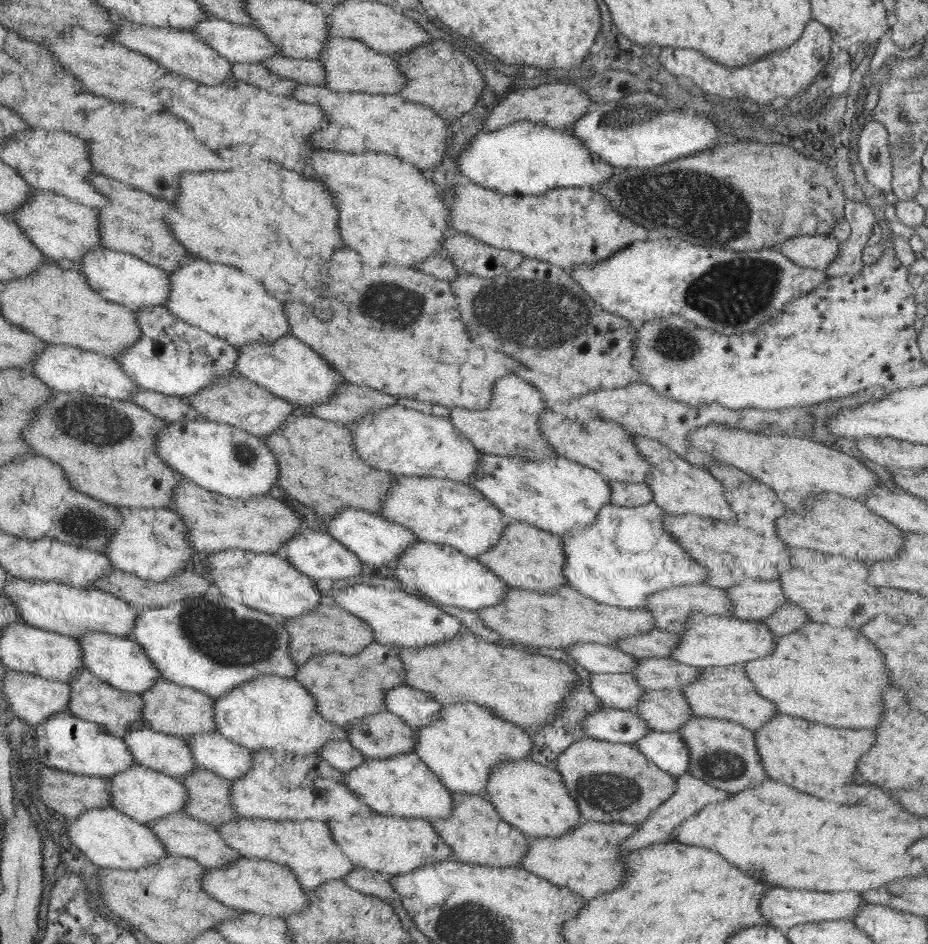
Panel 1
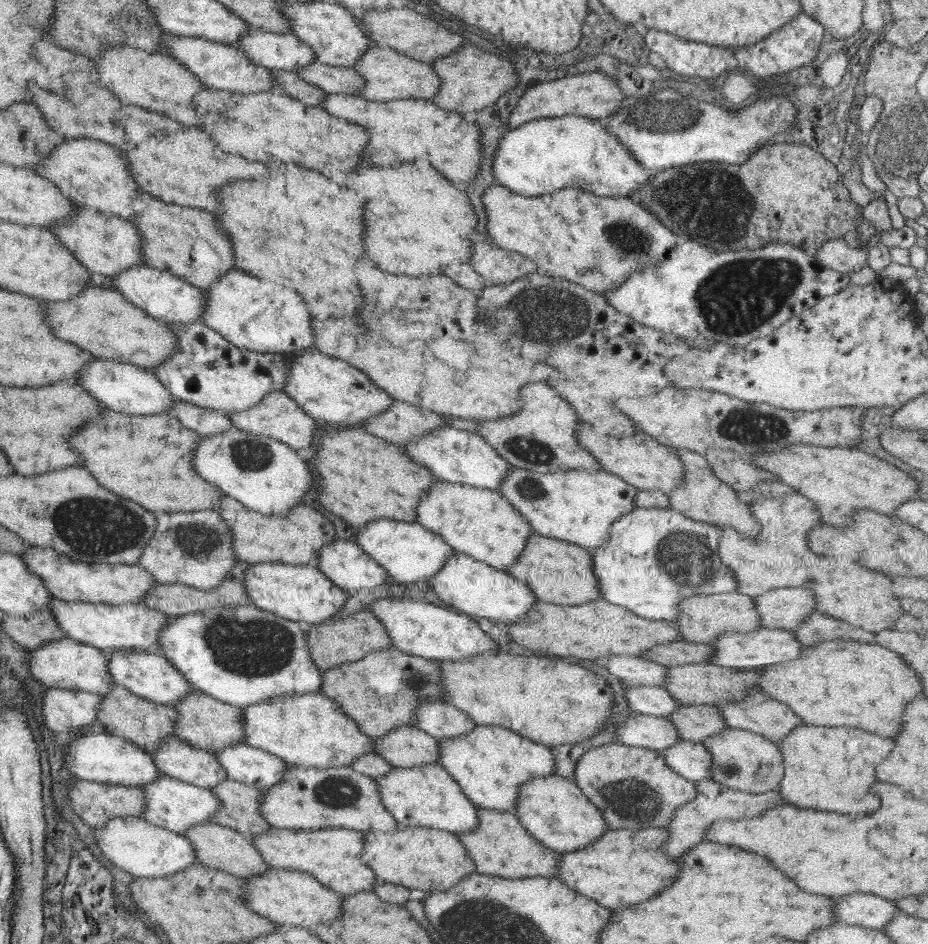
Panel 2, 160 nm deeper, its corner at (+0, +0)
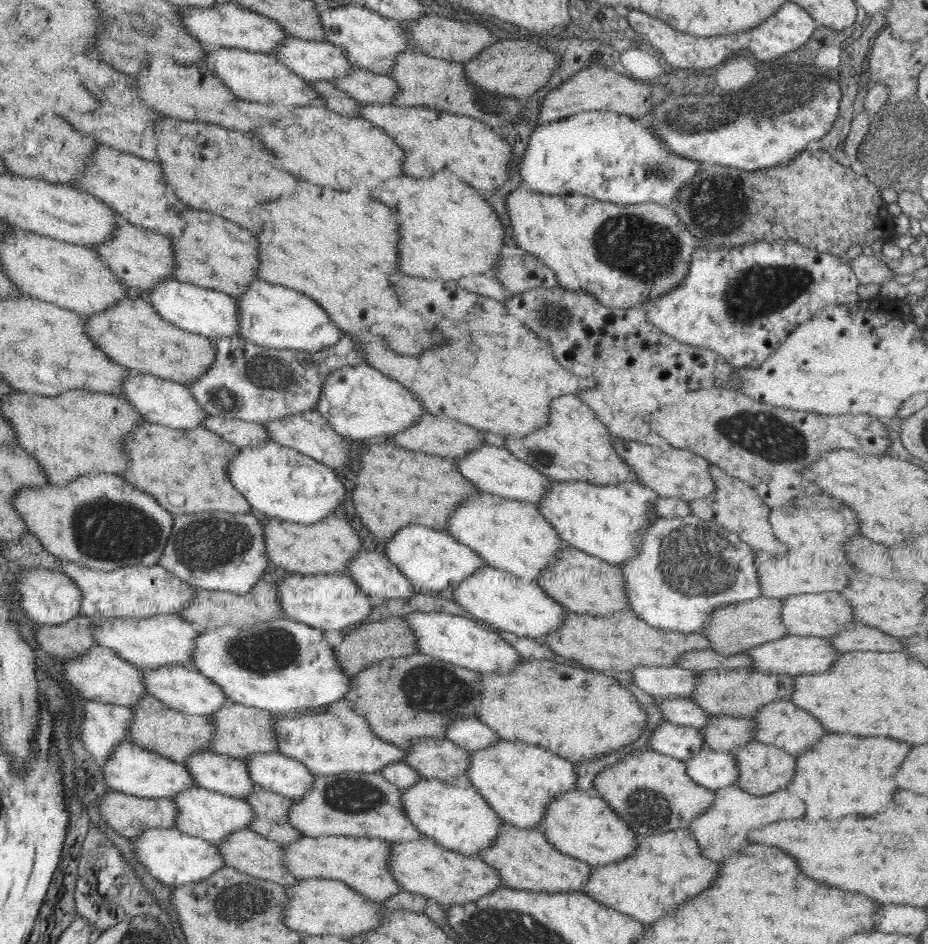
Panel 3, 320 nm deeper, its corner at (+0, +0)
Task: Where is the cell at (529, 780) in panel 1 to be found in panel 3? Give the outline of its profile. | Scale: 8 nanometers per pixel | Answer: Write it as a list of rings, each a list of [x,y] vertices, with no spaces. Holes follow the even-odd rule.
[[[578,788],[553,798],[541,820],[541,830],[554,848],[564,855],[577,858],[592,866],[618,862],[634,855],[637,845],[635,830],[600,796]]]

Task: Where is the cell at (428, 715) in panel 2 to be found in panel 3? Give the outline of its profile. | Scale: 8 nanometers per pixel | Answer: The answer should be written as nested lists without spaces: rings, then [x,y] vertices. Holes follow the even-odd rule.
[[[476,717],[462,718],[451,722],[451,725],[447,728],[445,738],[469,751],[494,746],[502,739],[487,723]]]

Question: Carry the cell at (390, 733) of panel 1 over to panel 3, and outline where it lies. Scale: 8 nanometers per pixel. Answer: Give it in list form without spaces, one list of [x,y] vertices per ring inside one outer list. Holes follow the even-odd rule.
[[[445,737],[417,738],[409,748],[405,749],[403,762],[416,769],[423,778],[450,780],[468,773],[468,767],[471,765],[471,751]]]

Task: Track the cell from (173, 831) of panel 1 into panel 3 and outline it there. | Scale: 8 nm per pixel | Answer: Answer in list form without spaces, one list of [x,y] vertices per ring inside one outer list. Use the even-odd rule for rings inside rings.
[[[248,828],[236,830],[230,836],[227,836],[223,842],[217,842],[216,848],[224,856],[224,860],[227,863],[226,866],[232,867],[247,875],[268,879],[269,881],[285,886],[299,882],[299,879],[288,870],[288,867],[283,861],[284,848],[282,848],[282,845]]]

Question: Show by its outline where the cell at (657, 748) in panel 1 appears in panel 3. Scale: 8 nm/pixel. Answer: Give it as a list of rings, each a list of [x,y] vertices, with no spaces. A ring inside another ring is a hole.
[[[704,747],[685,763],[688,776],[704,788],[716,791],[737,784],[738,761],[730,753]]]

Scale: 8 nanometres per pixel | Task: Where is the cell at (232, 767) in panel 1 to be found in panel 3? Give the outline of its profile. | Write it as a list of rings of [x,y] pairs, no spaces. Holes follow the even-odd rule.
[[[278,751],[251,754],[244,762],[259,788],[291,799],[306,796],[315,783],[315,775],[304,763]]]

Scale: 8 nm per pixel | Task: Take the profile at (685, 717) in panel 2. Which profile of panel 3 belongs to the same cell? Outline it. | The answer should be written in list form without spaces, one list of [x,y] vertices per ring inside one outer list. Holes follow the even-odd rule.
[[[711,715],[709,723],[701,728],[706,748],[733,752],[754,739],[755,724],[751,719],[726,715]]]

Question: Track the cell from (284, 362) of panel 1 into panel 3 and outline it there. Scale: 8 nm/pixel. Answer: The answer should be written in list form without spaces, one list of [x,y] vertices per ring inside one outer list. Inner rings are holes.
[[[366,364],[344,367],[344,369],[329,374],[327,380],[324,381],[323,392],[320,393],[316,410],[331,423],[332,428],[339,435],[343,435],[349,441],[366,442],[388,440],[395,433],[410,428],[427,412],[423,407],[423,402],[403,383],[399,383]]]

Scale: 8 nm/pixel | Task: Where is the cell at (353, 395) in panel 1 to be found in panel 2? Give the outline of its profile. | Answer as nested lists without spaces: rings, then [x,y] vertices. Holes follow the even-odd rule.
[[[395,399],[384,412],[361,422],[360,428],[403,446],[445,425],[441,414]]]

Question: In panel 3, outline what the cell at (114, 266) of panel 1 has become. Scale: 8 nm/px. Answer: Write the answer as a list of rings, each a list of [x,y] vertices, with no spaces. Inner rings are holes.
[[[167,278],[151,290],[146,290],[150,303],[164,319],[192,334],[204,335],[214,340],[239,334],[239,307],[232,295],[215,291],[190,282],[180,282],[176,278]]]

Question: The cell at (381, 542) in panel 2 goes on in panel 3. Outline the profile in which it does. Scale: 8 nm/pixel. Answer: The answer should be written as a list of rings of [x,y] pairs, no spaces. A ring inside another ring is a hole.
[[[408,525],[400,529],[394,538],[386,541],[384,550],[386,550],[386,552],[384,551],[386,556],[395,563],[395,566],[408,578],[412,586],[419,591],[424,588],[428,588],[428,590],[448,590],[450,588],[452,590],[452,588],[462,585],[466,579],[471,578],[476,571],[487,566],[487,562],[480,558],[476,551],[455,539],[450,533],[420,525]]]

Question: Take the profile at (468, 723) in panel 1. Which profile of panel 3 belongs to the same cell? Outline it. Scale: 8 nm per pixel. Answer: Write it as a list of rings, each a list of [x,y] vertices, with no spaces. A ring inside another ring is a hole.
[[[501,739],[494,746],[471,751],[471,765],[467,772],[466,776],[502,820],[512,826],[528,829],[542,828],[540,822],[545,817],[549,802],[564,792],[576,789],[578,780],[575,763],[545,748],[520,740]]]

